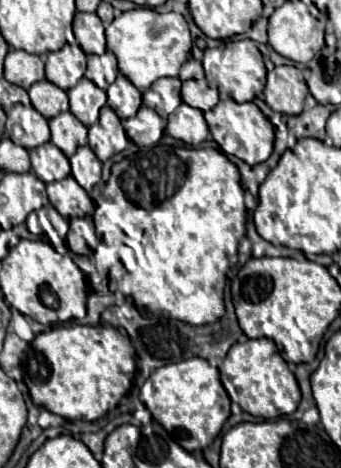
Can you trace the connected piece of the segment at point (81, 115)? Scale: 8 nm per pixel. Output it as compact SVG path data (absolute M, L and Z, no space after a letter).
M81 78L75 88L67 90L67 94L69 94L71 112L73 112L85 126L93 126L93 124L99 120L99 110L106 105L106 91L95 86L91 80Z

